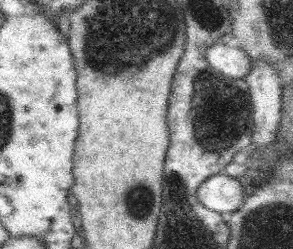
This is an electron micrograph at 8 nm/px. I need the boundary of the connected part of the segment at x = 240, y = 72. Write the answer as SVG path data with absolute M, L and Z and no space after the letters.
M223 42L214 43L207 50L206 60L217 72L230 79L245 79L252 65L251 58L244 49Z

